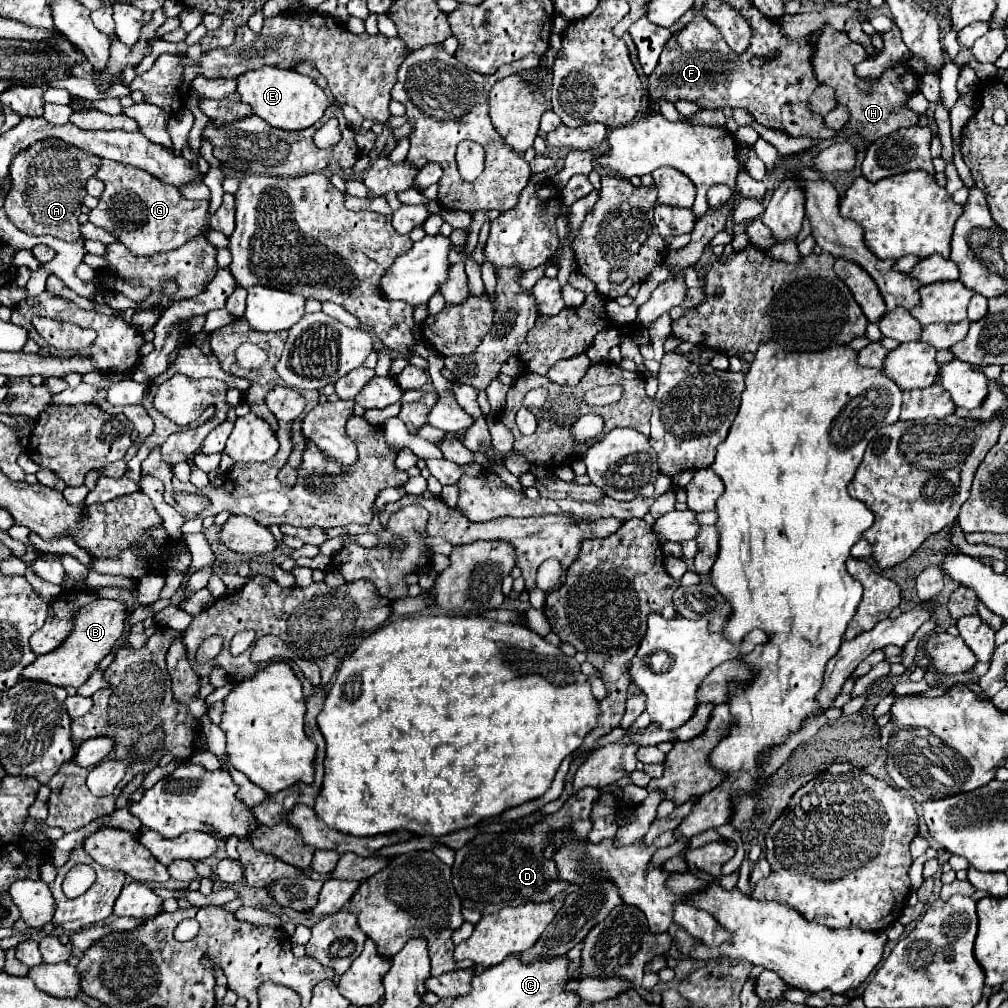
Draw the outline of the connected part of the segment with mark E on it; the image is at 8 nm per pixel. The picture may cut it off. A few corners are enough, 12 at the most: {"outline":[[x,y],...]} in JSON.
{"outline":[[261,67],[237,77],[263,121],[301,131],[329,101],[311,77]]}

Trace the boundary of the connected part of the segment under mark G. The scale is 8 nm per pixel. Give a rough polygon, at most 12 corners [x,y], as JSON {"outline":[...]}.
{"outline":[[103,159],[89,221],[139,257],[209,229],[189,201],[147,171]]}

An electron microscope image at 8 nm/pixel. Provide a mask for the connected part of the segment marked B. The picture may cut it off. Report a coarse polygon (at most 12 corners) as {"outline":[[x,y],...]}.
{"outline":[[121,601],[85,605],[73,633],[21,679],[79,687],[119,645]]}

